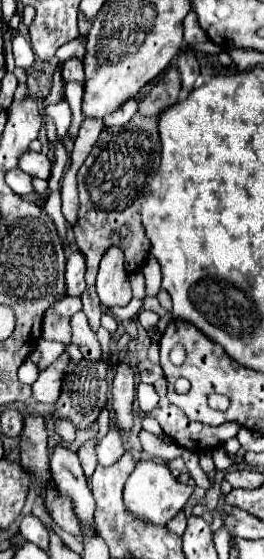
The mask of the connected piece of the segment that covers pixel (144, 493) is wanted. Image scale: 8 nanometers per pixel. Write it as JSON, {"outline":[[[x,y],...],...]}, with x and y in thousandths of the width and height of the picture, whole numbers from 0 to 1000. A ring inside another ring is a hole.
{"outline":[[[534,821],[511,828],[504,846],[473,860],[466,896],[473,896],[473,907],[496,911],[504,918],[564,928],[587,939],[625,939],[640,928],[655,928],[678,918],[678,911],[708,900],[723,882],[731,882],[731,871],[678,864],[648,850],[648,843],[625,828],[610,828],[595,821]]]}

